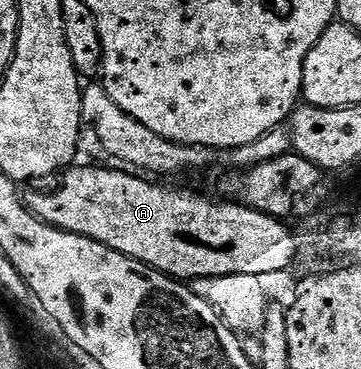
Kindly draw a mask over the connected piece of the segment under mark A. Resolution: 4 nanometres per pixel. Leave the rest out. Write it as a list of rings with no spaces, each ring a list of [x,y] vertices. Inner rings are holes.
[[[71,166],[61,173],[57,181],[59,184],[51,192],[25,193],[26,204],[45,224],[107,244],[112,250],[131,256],[133,260],[144,262],[157,272],[164,272],[167,276],[183,282],[198,280],[201,276],[236,274],[269,278],[284,271],[290,263],[295,263],[298,254],[295,233],[290,233],[290,228],[286,225],[289,223],[283,222],[277,216],[269,216],[237,202],[223,202],[218,198],[209,200],[208,197],[197,196],[194,192],[177,192],[174,188],[141,180],[138,177],[141,175],[130,170],[117,172],[114,168],[78,167]]]

